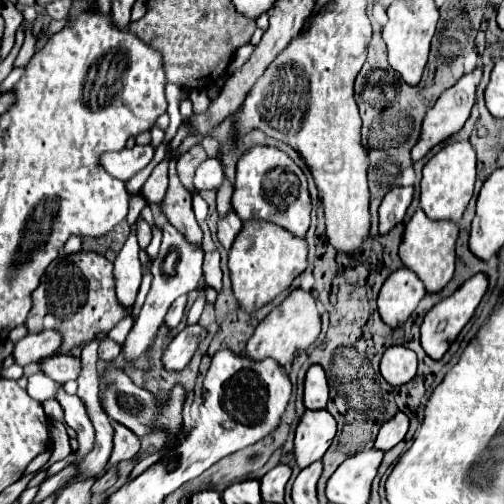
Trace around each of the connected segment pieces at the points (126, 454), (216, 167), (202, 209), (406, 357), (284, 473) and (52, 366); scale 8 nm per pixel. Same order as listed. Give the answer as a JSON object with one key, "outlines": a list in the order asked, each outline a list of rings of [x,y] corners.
{"outlines":[[[[111,421],[111,425],[115,429],[115,437],[113,437],[113,453],[111,453],[109,465],[117,465],[119,461],[133,459],[141,449],[139,437],[135,433],[131,433],[127,427],[123,427],[121,423]]],[[[215,157],[215,159],[205,159],[197,171],[195,171],[195,189],[201,191],[201,189],[219,189],[219,183],[223,183],[223,167],[221,167],[221,161]]],[[[195,193],[195,197],[193,197],[193,211],[195,211],[195,217],[199,219],[199,223],[203,223],[207,217],[207,203],[201,199],[199,193]]],[[[393,345],[383,353],[379,371],[389,385],[399,387],[415,377],[417,355],[415,355],[415,351],[403,347],[403,345]]],[[[277,465],[275,469],[271,469],[263,479],[261,479],[261,497],[263,501],[271,501],[271,503],[283,503],[283,495],[285,495],[285,485],[291,477],[291,467],[289,465]]],[[[53,355],[43,361],[43,373],[55,379],[57,383],[75,381],[81,371],[81,359],[73,355]]]]}

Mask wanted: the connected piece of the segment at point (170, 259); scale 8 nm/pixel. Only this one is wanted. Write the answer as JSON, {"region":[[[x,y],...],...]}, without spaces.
{"region":[[[165,223],[163,225],[163,241],[161,241],[161,251],[157,255],[157,259],[151,265],[151,275],[153,275],[153,283],[151,289],[147,293],[147,299],[139,311],[139,317],[135,319],[133,329],[129,331],[125,343],[121,345],[121,351],[125,355],[125,365],[133,367],[133,363],[137,363],[141,359],[141,355],[147,353],[147,349],[155,343],[159,329],[165,325],[165,315],[171,307],[171,303],[183,295],[189,293],[193,289],[199,287],[199,279],[201,279],[201,265],[203,265],[203,251],[201,247],[193,247],[185,241],[185,237],[171,225]]]}

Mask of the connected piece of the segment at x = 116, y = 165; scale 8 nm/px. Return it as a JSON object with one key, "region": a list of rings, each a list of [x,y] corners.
{"region":[[[135,145],[131,149],[103,153],[103,159],[99,159],[101,167],[113,175],[119,181],[129,181],[133,175],[137,175],[143,167],[149,165],[153,159],[155,149],[151,145]]]}

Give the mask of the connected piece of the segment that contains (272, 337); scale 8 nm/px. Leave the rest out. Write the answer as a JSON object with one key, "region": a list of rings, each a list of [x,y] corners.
{"region":[[[299,287],[257,325],[255,333],[247,343],[247,357],[257,361],[273,357],[281,365],[287,365],[317,339],[319,331],[321,331],[321,315],[317,311],[317,297],[313,291],[305,291]]]}

